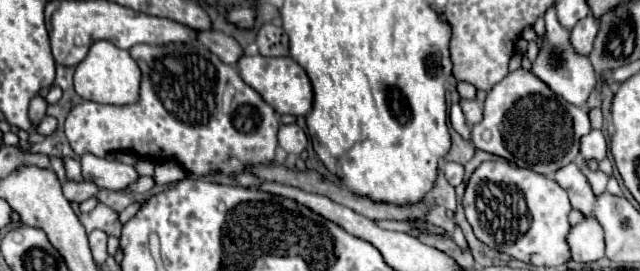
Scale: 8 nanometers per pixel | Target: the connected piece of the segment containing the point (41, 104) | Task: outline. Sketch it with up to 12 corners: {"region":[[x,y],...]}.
{"region":[[42,95],[30,101],[28,117],[34,127],[46,115],[46,99]]}

